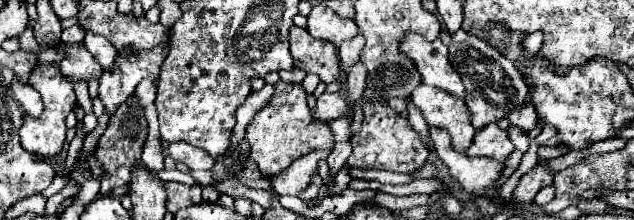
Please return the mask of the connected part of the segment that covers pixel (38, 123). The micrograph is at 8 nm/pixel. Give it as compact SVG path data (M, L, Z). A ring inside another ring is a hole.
M37 64L31 74L29 74L29 86L35 88L41 94L43 100L43 112L39 118L31 118L31 116L23 116L23 126L19 130L21 134L21 146L27 152L39 154L41 158L51 158L55 154L61 152L63 142L65 142L65 118L67 114L75 108L75 92L73 92L73 84L69 78L63 78L63 74L59 74L59 70L55 70L55 64Z

